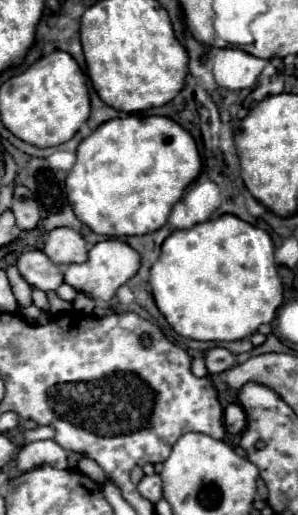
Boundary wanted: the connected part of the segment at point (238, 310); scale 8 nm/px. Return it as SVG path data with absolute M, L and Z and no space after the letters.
M232 214L196 224L190 230L172 232L162 244L160 258L150 268L150 286L158 310L180 336L208 342L242 340L250 336L260 324L272 322L276 308L282 304L282 282L276 272L270 236L262 228L254 228Z

